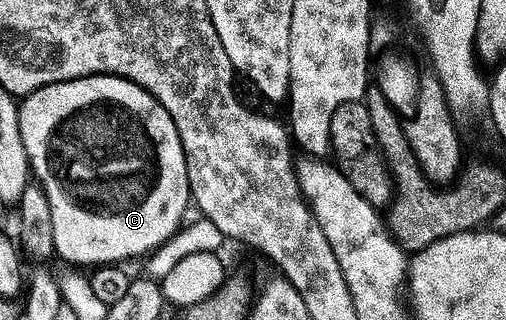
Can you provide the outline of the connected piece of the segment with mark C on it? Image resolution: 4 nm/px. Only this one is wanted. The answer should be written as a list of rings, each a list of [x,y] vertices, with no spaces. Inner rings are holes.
[[[84,77],[78,81],[68,81],[62,85],[48,85],[46,89],[41,89],[37,93],[31,94],[31,96],[24,98],[23,104],[20,106],[21,115],[21,129],[23,144],[27,151],[27,159],[29,160],[30,167],[32,169],[32,176],[36,178],[39,184],[43,187],[43,191],[47,195],[47,203],[51,203],[51,219],[55,223],[55,247],[57,248],[56,256],[62,257],[65,261],[73,267],[81,267],[77,265],[93,265],[92,267],[102,266],[116,266],[118,263],[125,263],[128,257],[141,257],[141,259],[148,258],[150,255],[157,252],[157,250],[168,243],[179,230],[182,228],[183,222],[181,220],[185,217],[185,212],[191,209],[191,194],[189,191],[189,176],[187,175],[187,159],[185,158],[185,152],[183,151],[183,143],[179,139],[179,131],[175,127],[175,123],[171,119],[171,115],[167,115],[165,110],[153,96],[150,95],[143,87],[139,87],[135,83],[126,81],[123,77]]]

